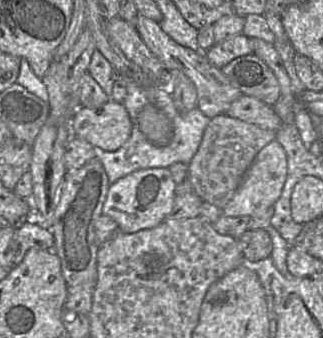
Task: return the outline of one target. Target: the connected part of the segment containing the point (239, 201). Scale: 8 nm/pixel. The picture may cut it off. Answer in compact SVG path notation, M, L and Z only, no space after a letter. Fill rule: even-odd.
M277 140L265 145L255 156L234 195L222 209L222 215L267 219L267 210L280 197L287 176L286 153Z

